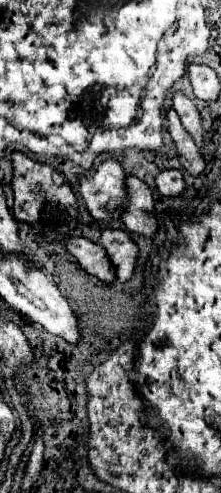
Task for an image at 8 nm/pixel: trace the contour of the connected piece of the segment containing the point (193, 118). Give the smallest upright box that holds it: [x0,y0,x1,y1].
[173,92,205,146]

